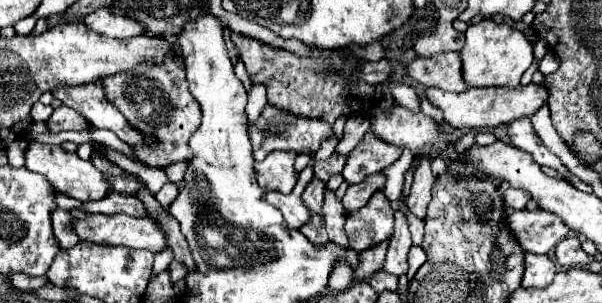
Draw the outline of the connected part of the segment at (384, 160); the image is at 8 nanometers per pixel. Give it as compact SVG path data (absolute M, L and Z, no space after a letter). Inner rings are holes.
M368 129L364 139L348 155L346 167L342 171L344 181L348 185L362 183L366 175L384 171L400 155L402 155L400 147L392 147L390 143L384 143L382 139L376 139L376 135L372 135L372 131Z

